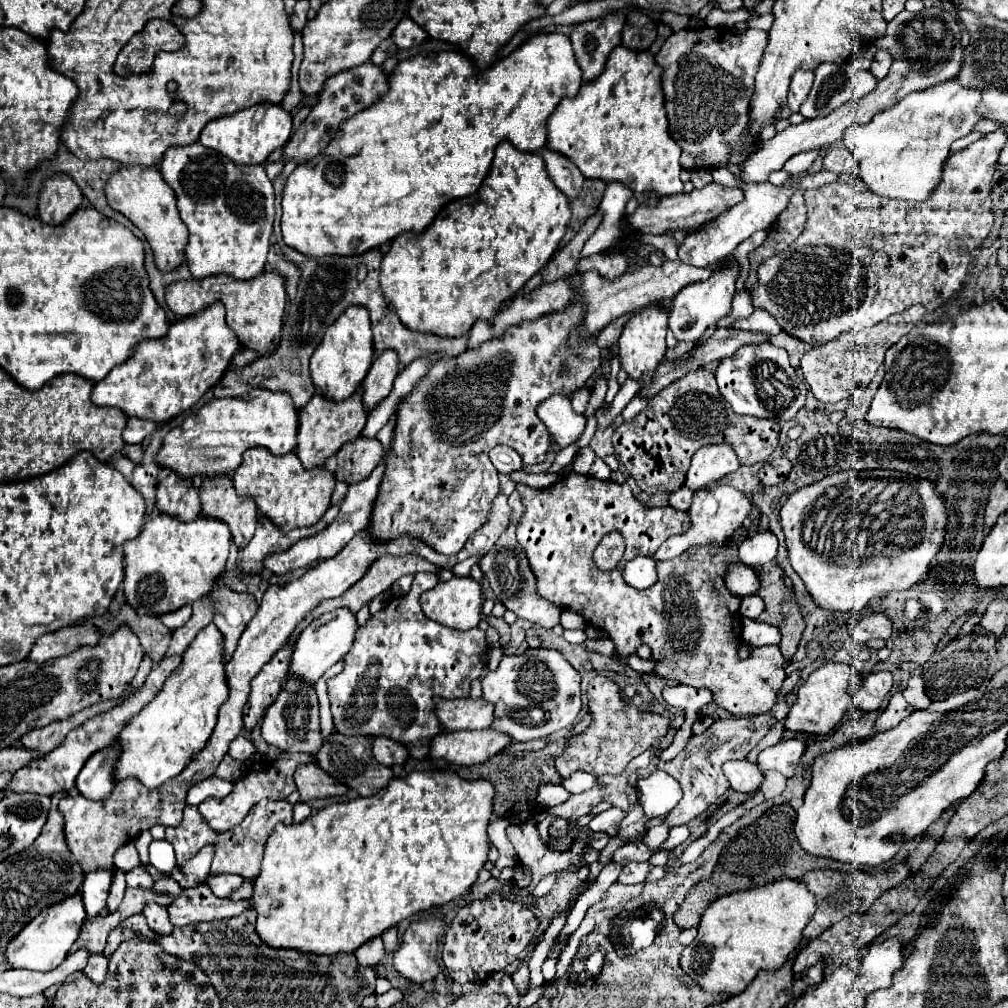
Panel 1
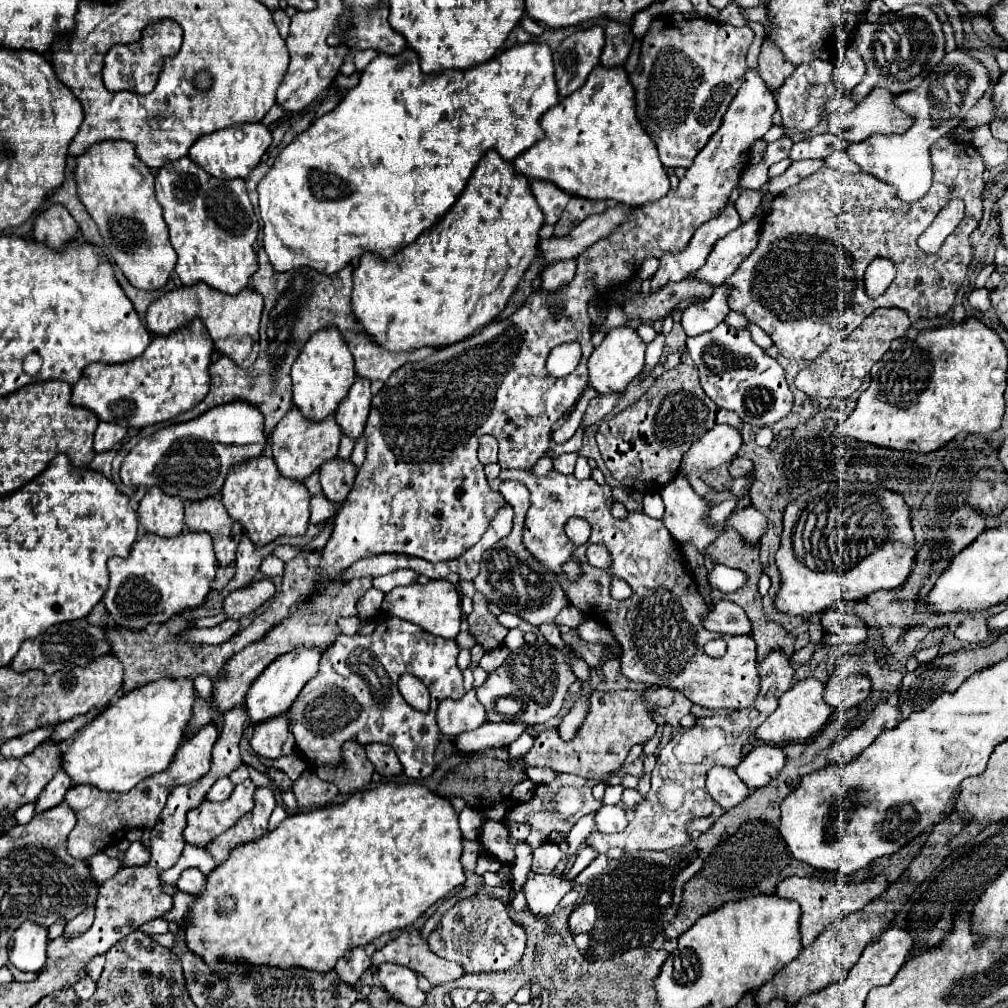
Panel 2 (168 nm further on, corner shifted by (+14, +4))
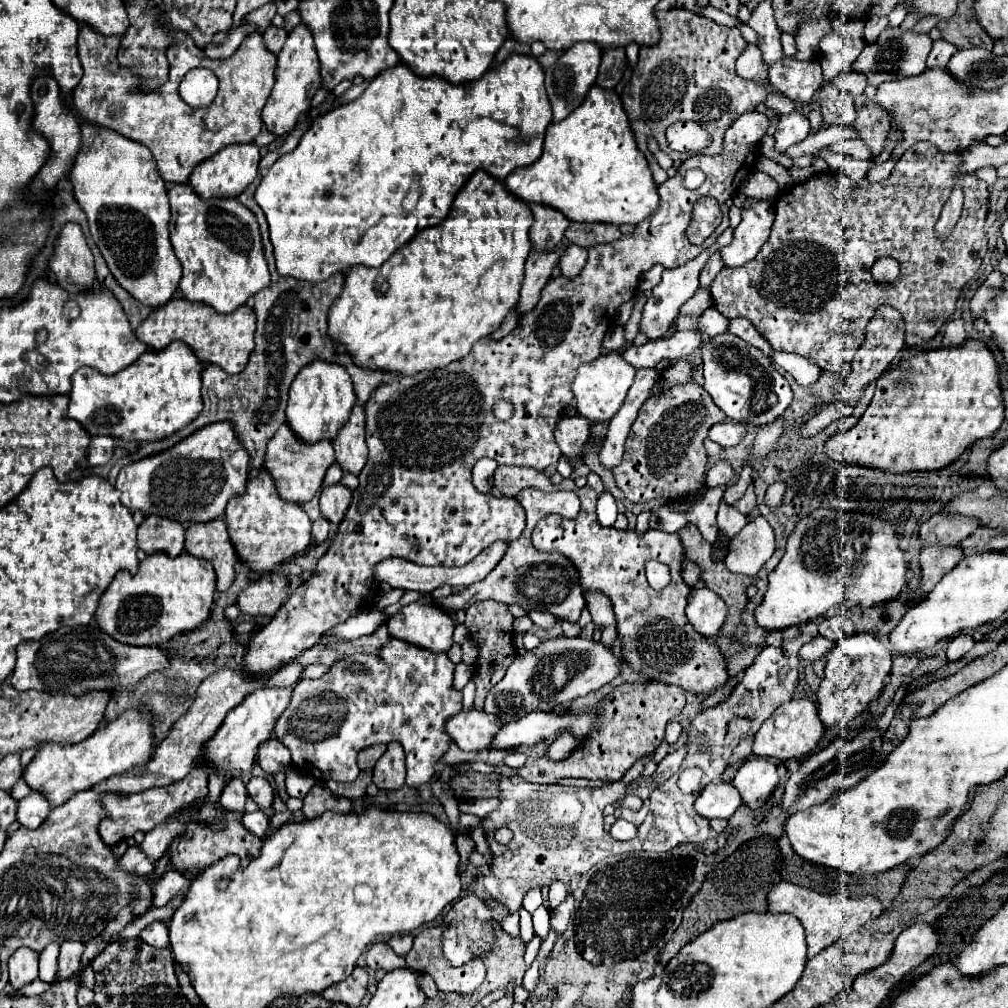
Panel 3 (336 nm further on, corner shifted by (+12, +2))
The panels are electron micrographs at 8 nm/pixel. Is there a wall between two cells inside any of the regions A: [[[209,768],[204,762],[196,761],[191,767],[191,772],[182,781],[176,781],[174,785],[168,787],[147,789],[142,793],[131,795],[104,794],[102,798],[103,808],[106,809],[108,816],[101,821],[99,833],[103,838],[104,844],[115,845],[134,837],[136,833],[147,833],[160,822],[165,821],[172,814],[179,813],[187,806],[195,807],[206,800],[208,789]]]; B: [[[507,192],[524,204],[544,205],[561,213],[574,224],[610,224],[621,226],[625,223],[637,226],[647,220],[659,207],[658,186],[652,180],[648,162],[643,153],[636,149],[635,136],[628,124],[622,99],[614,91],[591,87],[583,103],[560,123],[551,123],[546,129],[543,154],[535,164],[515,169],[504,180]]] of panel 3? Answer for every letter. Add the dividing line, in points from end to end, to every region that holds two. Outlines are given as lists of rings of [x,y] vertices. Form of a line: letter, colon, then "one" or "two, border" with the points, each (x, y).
A: one
B: one

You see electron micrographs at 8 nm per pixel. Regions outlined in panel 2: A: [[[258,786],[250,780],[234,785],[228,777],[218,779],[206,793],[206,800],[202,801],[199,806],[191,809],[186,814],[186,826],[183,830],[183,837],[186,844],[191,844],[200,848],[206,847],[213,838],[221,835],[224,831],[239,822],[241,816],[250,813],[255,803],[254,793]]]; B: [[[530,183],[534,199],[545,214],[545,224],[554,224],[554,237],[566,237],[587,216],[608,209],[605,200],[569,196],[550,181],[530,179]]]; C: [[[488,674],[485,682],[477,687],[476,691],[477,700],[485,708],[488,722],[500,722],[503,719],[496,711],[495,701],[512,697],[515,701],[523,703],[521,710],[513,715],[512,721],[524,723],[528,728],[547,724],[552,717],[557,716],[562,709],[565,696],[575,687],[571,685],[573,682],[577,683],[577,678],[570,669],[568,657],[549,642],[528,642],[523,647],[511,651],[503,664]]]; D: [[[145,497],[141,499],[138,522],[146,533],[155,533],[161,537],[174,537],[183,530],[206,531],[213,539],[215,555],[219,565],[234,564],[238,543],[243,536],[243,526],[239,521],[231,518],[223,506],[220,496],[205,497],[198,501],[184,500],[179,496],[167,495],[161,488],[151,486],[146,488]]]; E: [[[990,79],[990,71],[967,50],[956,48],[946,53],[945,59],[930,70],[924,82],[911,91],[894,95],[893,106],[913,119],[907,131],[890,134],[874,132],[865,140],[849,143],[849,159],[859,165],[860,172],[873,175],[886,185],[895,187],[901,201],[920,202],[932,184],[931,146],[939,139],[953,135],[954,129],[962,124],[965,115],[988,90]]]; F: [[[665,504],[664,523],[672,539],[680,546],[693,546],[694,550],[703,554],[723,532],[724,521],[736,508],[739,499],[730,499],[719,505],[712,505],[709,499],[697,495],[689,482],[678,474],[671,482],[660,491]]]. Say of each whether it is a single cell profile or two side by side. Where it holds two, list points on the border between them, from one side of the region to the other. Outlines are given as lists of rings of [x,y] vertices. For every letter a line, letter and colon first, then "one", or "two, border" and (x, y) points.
A: two, border (236, 785), (227, 798), (219, 801), (206, 800)
B: two, border (572, 196), (563, 210), (554, 224)
C: one
D: two, border (184, 500), (183, 518), (185, 528)
E: one
F: two, border (713, 505), (706, 520), (721, 529)

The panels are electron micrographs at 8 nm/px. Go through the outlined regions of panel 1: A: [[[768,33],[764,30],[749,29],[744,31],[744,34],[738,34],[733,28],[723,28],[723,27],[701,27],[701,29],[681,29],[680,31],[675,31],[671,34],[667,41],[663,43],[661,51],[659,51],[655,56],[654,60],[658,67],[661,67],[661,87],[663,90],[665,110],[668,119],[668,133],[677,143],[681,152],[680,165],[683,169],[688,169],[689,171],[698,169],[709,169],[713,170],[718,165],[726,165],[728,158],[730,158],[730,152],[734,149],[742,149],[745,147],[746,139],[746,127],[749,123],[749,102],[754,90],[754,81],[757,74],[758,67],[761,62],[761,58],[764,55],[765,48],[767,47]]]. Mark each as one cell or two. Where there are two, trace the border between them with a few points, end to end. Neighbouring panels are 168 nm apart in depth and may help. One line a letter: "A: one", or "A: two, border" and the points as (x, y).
A: one

